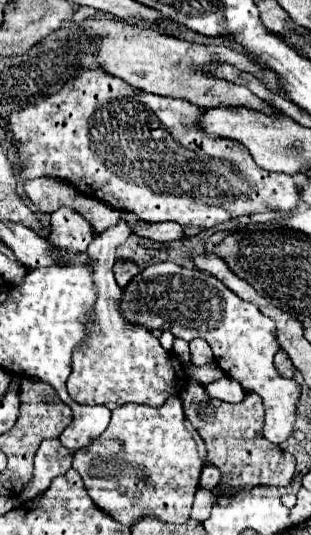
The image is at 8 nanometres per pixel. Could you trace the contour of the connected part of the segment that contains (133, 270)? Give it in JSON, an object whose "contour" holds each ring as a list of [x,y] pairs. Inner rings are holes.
{"contour":[[[119,259],[115,263],[115,279],[117,279],[117,285],[121,289],[125,289],[129,285],[129,281],[139,273],[139,265],[133,263],[133,261],[127,261],[127,259]]]}

